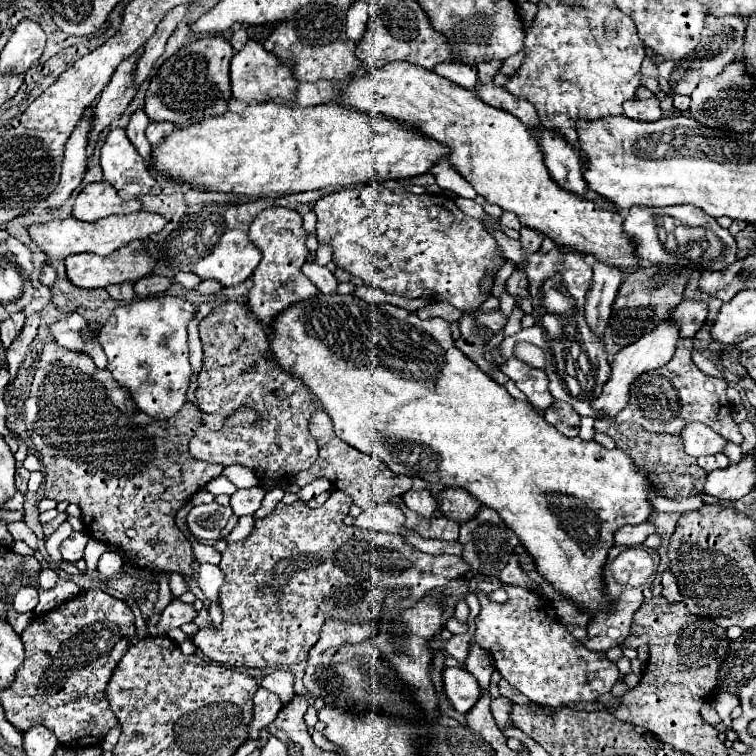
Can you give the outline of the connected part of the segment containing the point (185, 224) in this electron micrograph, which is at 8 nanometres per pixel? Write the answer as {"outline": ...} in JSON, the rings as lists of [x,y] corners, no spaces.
{"outline":[[[322,190],[308,191],[300,195],[286,195],[286,197],[260,197],[246,205],[206,205],[200,213],[188,213],[180,219],[178,227],[166,237],[162,249],[164,249],[164,263],[172,271],[188,271],[196,273],[202,279],[216,279],[224,287],[232,287],[242,283],[252,275],[256,265],[260,263],[260,249],[252,245],[248,239],[248,229],[254,217],[272,205],[284,205],[284,207],[296,207],[298,203],[316,201],[327,193]]]}

